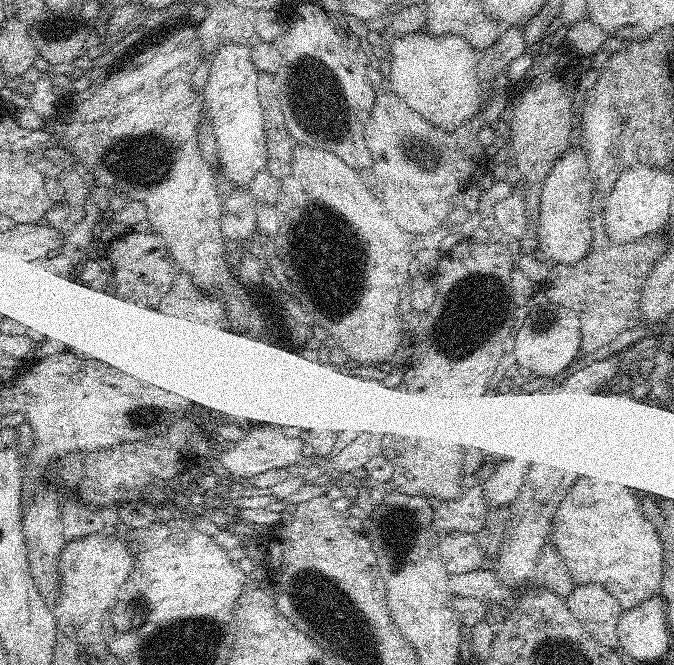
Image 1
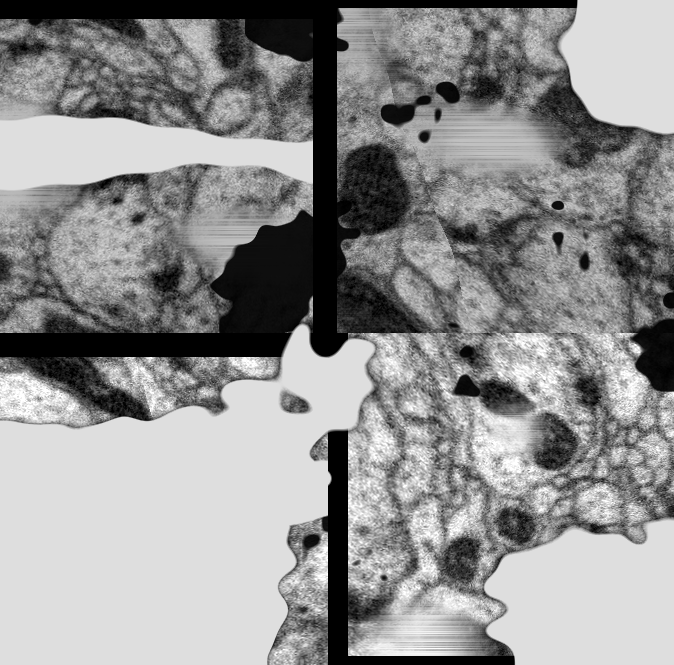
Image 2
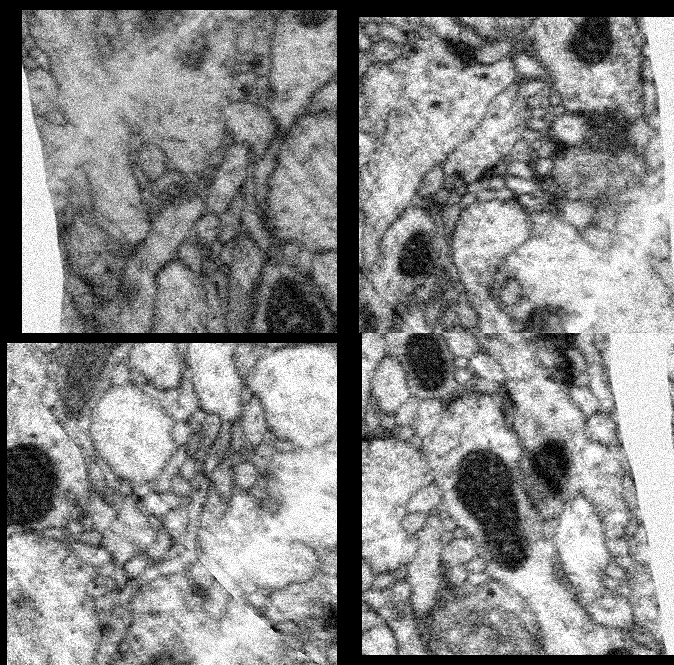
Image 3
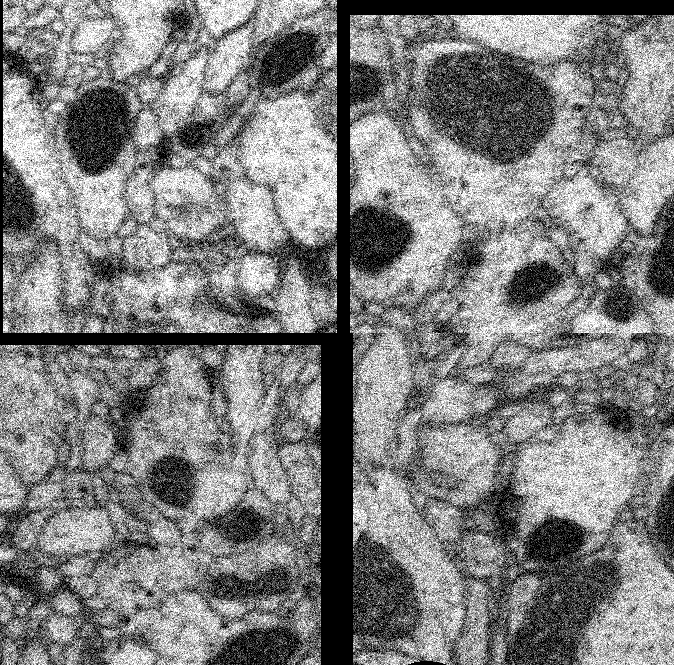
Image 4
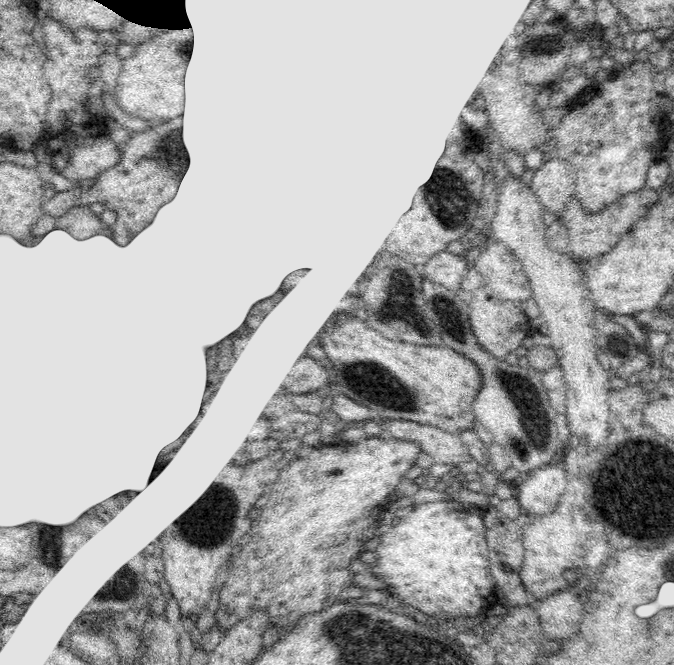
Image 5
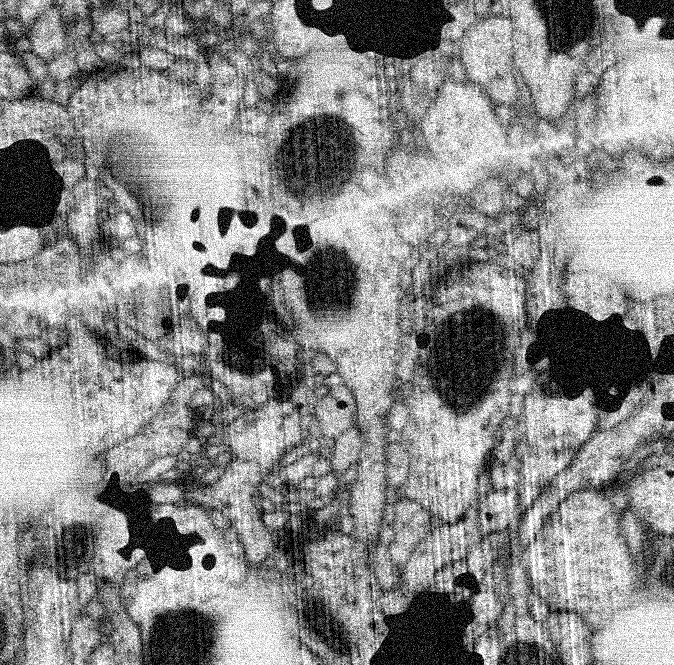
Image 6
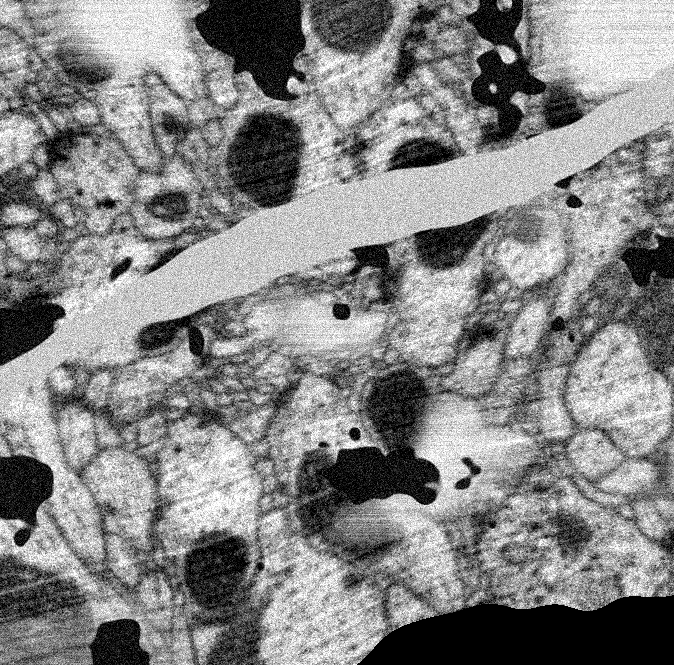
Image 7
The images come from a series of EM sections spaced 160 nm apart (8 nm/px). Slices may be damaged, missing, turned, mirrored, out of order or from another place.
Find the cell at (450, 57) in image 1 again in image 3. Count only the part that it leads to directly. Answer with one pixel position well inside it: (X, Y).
(133, 434)

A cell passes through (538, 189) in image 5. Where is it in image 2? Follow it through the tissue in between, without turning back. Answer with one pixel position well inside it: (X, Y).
(649, 442)

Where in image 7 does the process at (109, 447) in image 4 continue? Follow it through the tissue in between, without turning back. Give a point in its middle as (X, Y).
(12, 52)

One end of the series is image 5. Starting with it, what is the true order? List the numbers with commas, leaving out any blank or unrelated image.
5, 2, 4, 7, 1, 6, 3

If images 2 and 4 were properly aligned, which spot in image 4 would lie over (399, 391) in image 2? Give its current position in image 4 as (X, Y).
(310, 426)

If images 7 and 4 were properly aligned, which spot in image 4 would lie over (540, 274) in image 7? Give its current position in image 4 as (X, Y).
(230, 35)

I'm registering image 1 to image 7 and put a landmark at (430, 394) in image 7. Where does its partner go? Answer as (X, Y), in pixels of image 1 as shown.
(430, 511)

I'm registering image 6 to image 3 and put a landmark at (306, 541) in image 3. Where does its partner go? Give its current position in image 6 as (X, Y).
(624, 290)

